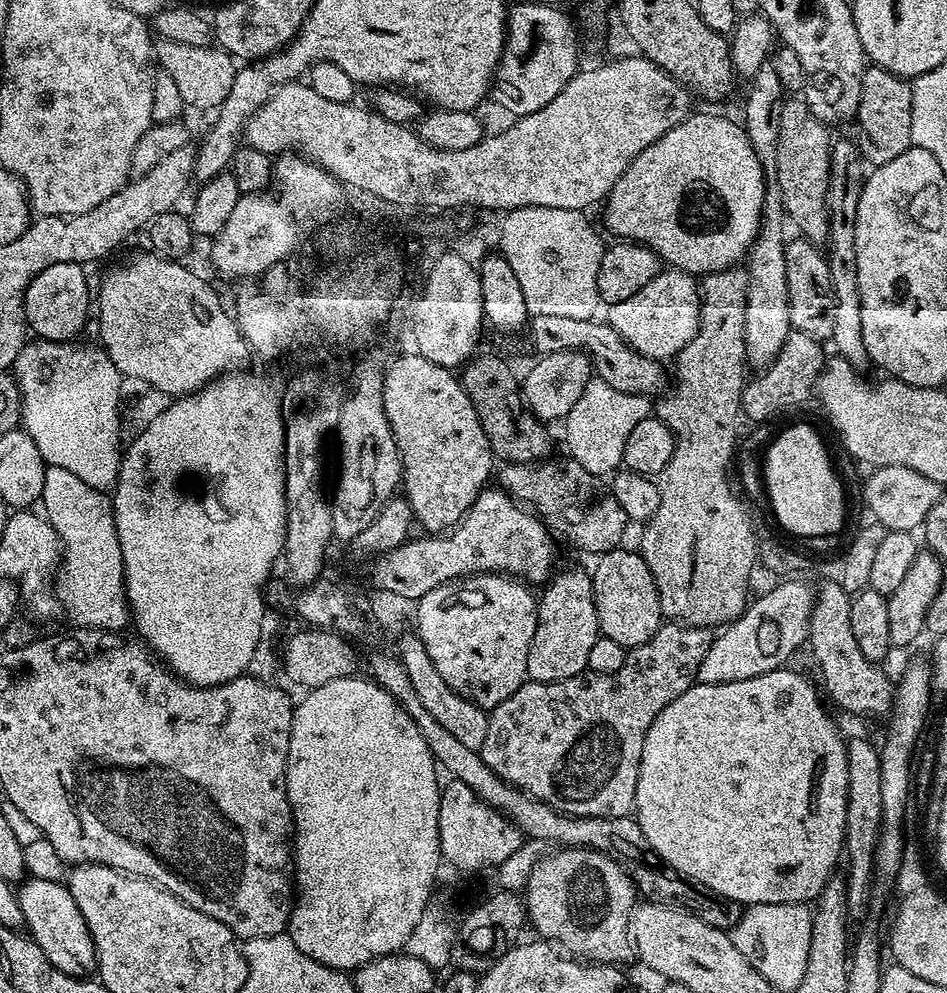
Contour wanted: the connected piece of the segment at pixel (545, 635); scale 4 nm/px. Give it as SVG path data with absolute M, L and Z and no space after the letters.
M580 568L559 572L543 585L544 593L538 596L536 629L534 638L530 638L530 654L526 658L528 680L558 682L581 675L587 669L594 642L601 636L591 575Z

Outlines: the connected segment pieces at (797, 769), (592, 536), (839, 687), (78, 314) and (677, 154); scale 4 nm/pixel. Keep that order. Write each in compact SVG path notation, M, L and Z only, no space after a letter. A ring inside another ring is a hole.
M785 666L785 667L782 667L782 668L779 668L779 669L778 669L778 670L774 670L774 671L773 671L773 672L771 672L771 673L770 673L770 674L762 674L762 675L761 675L761 676L759 676L759 677L758 677L758 678L746 678L746 679L745 679L745 680L743 680L743 681L742 681L742 682L722 682L722 683L721 683L721 684L702 684L702 683L699 683L699 682L697 682L697 683L695 683L695 684L693 684L693 685L692 685L692 687L691 687L691 688L688 688L688 689L687 689L687 690L686 690L686 694L682 694L682 695L681 695L681 696L679 696L679 697L678 697L678 698L674 698L674 702L670 702L670 706L666 706L666 710L662 710L662 714L658 714L658 715L657 715L657 716L656 716L656 717L655 717L655 718L654 718L654 722L653 722L653 723L652 723L652 725L651 725L651 726L650 726L650 730L649 730L649 731L648 731L648 733L646 733L646 735L644 735L644 745L643 745L643 746L642 746L642 762L641 762L641 763L640 763L640 769L639 769L639 770L638 770L638 786L637 786L637 787L636 787L636 807L635 807L635 809L634 809L634 819L635 819L635 820L637 820L637 822L639 822L639 823L640 823L640 829L641 829L641 830L642 830L642 834L643 834L643 835L644 835L644 840L645 840L645 842L647 842L647 843L648 843L648 846L649 846L649 848L651 848L651 849L652 849L652 851L653 851L653 852L655 852L655 853L656 853L656 855L657 855L657 856L659 856L659 857L660 857L660 859L661 859L661 860L663 860L663 861L664 861L664 863L666 863L666 864L669 864L669 866L671 866L671 868L672 868L672 869L673 869L673 870L675 870L675 872L681 872L681 873L682 873L682 874L683 874L683 876L685 876L685 877L686 877L686 878L687 878L687 880L693 880L693 881L694 881L694 882L702 882L702 883L703 883L703 884L705 884L705 886L706 886L706 887L708 887L708 888L709 888L709 889L710 889L710 890L714 890L714 894L718 894L718 895L719 895L719 896L725 896L725 897L726 897L726 899L728 899L728 900L732 900L732 901L733 901L733 902L735 902L735 904L738 904L738 905L741 905L741 906L751 906L751 905L754 905L754 904L802 904L802 903L805 903L805 902L812 902L812 901L815 901L815 899L816 899L816 897L817 897L817 896L819 896L819 894L820 894L820 891L821 891L821 890L823 890L823 888L824 888L824 887L826 887L826 886L827 886L827 884L828 884L828 882L829 882L829 880L831 880L831 879L833 879L833 876L834 876L834 873L835 873L835 872L832 872L832 871L834 871L834 870L835 870L835 868L836 868L836 863L838 863L838 862L839 862L839 860L840 860L840 863L841 863L841 860L842 860L842 853L843 853L843 852L844 852L844 831L845 831L845 830L846 830L846 798L847 798L847 797L848 797L848 766L847 766L847 764L846 764L846 758L847 758L847 757L848 757L848 749L847 749L847 747L846 747L846 740L845 740L845 737L843 737L843 738L842 738L842 737L840 737L840 732L839 732L839 730L838 730L838 729L836 729L836 724L835 724L835 722L834 722L834 721L832 721L832 716L831 716L831 714L830 714L830 713L828 713L828 712L827 712L827 710L826 710L826 709L824 709L824 704L825 704L825 701L824 701L824 700L823 700L823 699L822 699L822 696L821 696L821 693L820 693L820 692L819 692L819 691L818 691L818 688L817 688L817 692L818 692L818 693L816 693L816 688L815 688L815 686L814 686L814 685L812 685L812 684L811 684L811 682L810 682L810 681L808 681L808 680L807 680L807 678L806 678L806 677L804 677L804 676L803 676L803 674L802 674L802 673L800 673L800 672L791 672L791 670L790 670L790 669L791 669L791 667L788 667L788 666Z
M571 458L564 460L543 460L531 464L507 463L501 467L499 485L513 499L528 505L555 539L562 538L590 553L590 556L619 547L622 531L629 521L624 509L618 505L618 500L612 496L601 477L584 470Z
M839 582L824 584L815 593L816 604L812 608L812 617L808 627L807 643L812 644L812 656L820 663L820 676L824 679L823 691L828 691L827 699L837 704L840 708L845 708L848 712L853 712L856 716L884 716L887 717L892 711L892 701L894 699L893 681L888 681L888 676L883 672L881 665L875 660L868 660L866 654L862 654L862 649L858 647L858 638L854 638L854 630L850 627L850 606L852 596Z
M67 260L58 262L54 266L46 266L42 274L38 274L30 282L24 292L24 318L29 329L36 331L35 335L42 340L55 340L57 342L72 342L84 328L88 320L88 276L83 272L79 263Z
M708 112L689 114L681 124L666 130L658 142L646 146L634 162L618 178L618 182L612 187L612 193L608 196L604 208L604 224L616 235L616 238L627 238L637 245L643 246L653 253L656 252L665 260L665 265L671 266L675 271L687 272L693 277L700 278L709 272L720 272L723 268L731 268L739 265L747 257L756 236L760 233L762 217L764 212L764 176L766 169L758 162L758 157L754 154L754 147L751 145L750 138L747 137L745 129L739 123L737 125L732 120L727 120L724 116L711 116Z

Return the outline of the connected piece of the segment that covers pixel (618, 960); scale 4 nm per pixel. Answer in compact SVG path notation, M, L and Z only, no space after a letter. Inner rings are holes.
M560 846L552 851L556 852L541 855L530 870L522 892L526 916L531 927L536 927L537 937L584 962L620 966L623 960L633 959L630 925L638 893L632 877L613 857L596 848Z

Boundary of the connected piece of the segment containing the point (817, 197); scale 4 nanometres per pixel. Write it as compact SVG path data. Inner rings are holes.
M792 96L783 101L779 118L778 146L776 146L776 168L774 169L776 188L780 191L780 200L784 203L784 208L788 211L789 218L800 227L799 235L803 237L803 239L809 240L813 246L824 246L827 245L828 242L828 191L830 190L830 178L832 177L832 137L830 138L828 132L829 129L827 125L824 125L820 120L815 118L813 112L806 106L802 98Z

